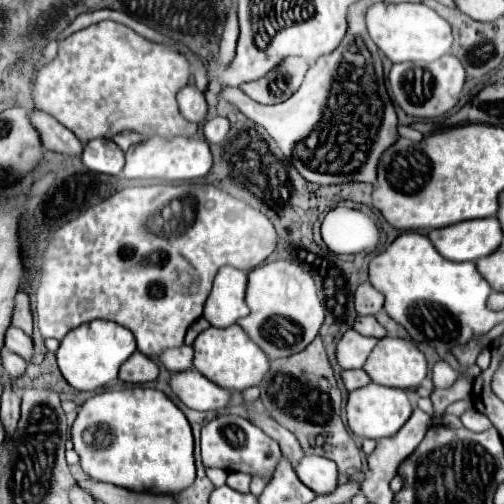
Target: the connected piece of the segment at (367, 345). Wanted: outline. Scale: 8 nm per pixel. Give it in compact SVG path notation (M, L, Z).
M354 330L344 332L344 336L340 338L340 342L336 346L336 360L338 360L340 368L342 370L362 368L366 358L368 358L368 354L376 346L376 342L378 342L376 338L356 334Z

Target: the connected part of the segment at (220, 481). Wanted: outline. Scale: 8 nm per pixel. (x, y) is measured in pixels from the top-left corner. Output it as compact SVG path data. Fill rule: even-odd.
M208 468L206 470L206 476L218 488L218 486L224 486L226 484L228 472L226 470L220 470L220 468Z

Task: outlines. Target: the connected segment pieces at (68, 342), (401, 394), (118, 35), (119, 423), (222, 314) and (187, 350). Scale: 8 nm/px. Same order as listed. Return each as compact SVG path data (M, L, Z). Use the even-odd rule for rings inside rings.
M92 320L70 330L64 336L56 352L56 358L62 376L72 388L98 390L106 386L110 380L116 380L120 366L132 356L134 350L136 350L136 340L128 328L122 328L120 324L108 320Z
M370 382L364 388L348 394L348 404L346 404L348 428L360 438L380 440L384 436L392 436L394 432L398 432L404 426L404 422L410 418L410 414L412 414L412 400L410 400L408 392L400 390L400 388L388 388L388 386Z
M104 20L100 24L92 24L80 32L70 34L66 40L58 44L58 56L54 58L54 62L38 70L32 94L36 110L54 116L60 124L72 130L84 144L92 138L110 140L114 134L124 130L138 132L144 138L194 136L198 132L198 126L184 120L176 104L176 94L182 86L188 84L188 78L190 78L190 64L182 54L174 52L164 44L154 44L142 38L132 28L120 22Z
M132 388L132 390L106 390L92 396L80 406L78 418L72 424L74 450L80 456L82 470L100 482L110 482L136 492L154 494L180 494L190 488L196 478L194 468L194 438L190 424L182 410L160 390Z
M224 266L216 274L214 286L206 298L204 314L202 314L212 326L216 328L232 326L236 324L238 318L248 316L250 310L244 302L246 280L248 280L248 274L232 266Z
M182 344L180 348L168 348L168 352L162 352L158 356L160 364L164 364L166 370L170 372L182 372L192 368L192 346Z

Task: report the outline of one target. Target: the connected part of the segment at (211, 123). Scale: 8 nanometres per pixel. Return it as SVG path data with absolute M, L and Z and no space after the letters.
M214 116L214 118L206 120L204 126L202 126L202 132L204 132L204 136L206 136L206 140L208 140L210 144L222 142L222 140L226 138L228 130L230 130L230 124L228 124L228 120L222 118L222 116Z

